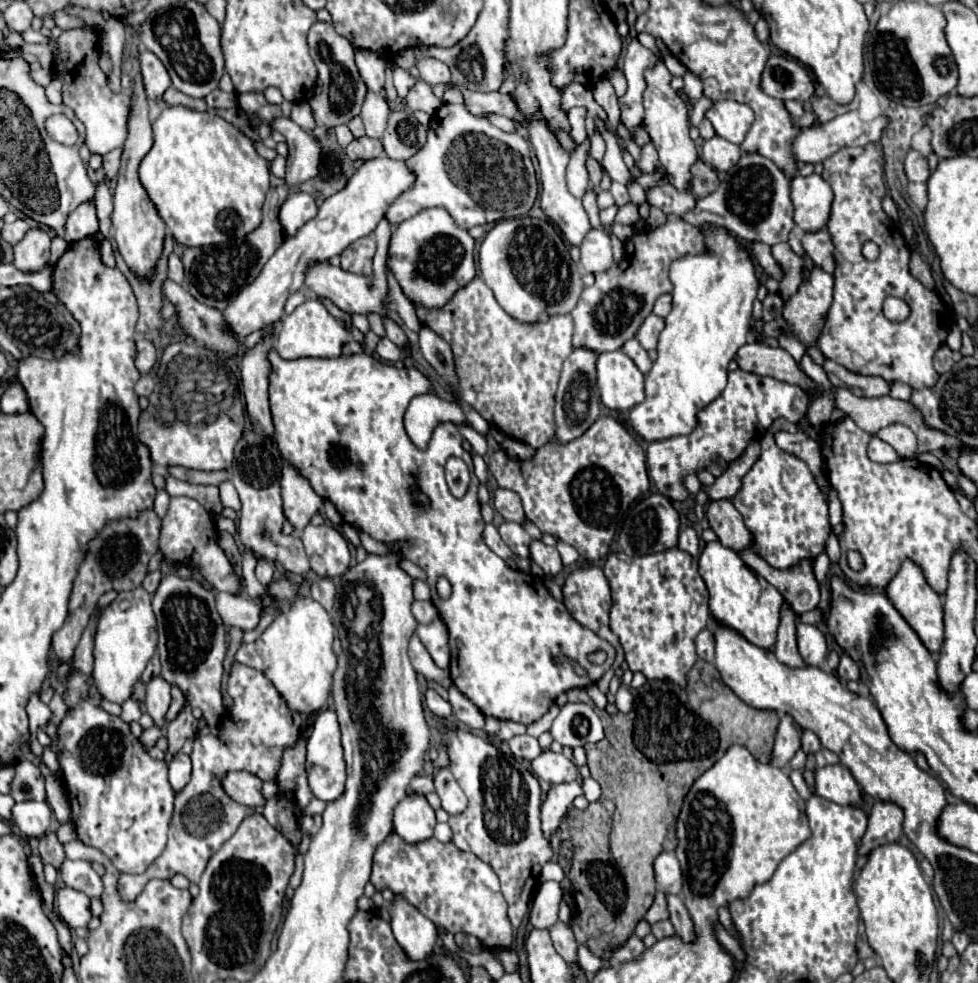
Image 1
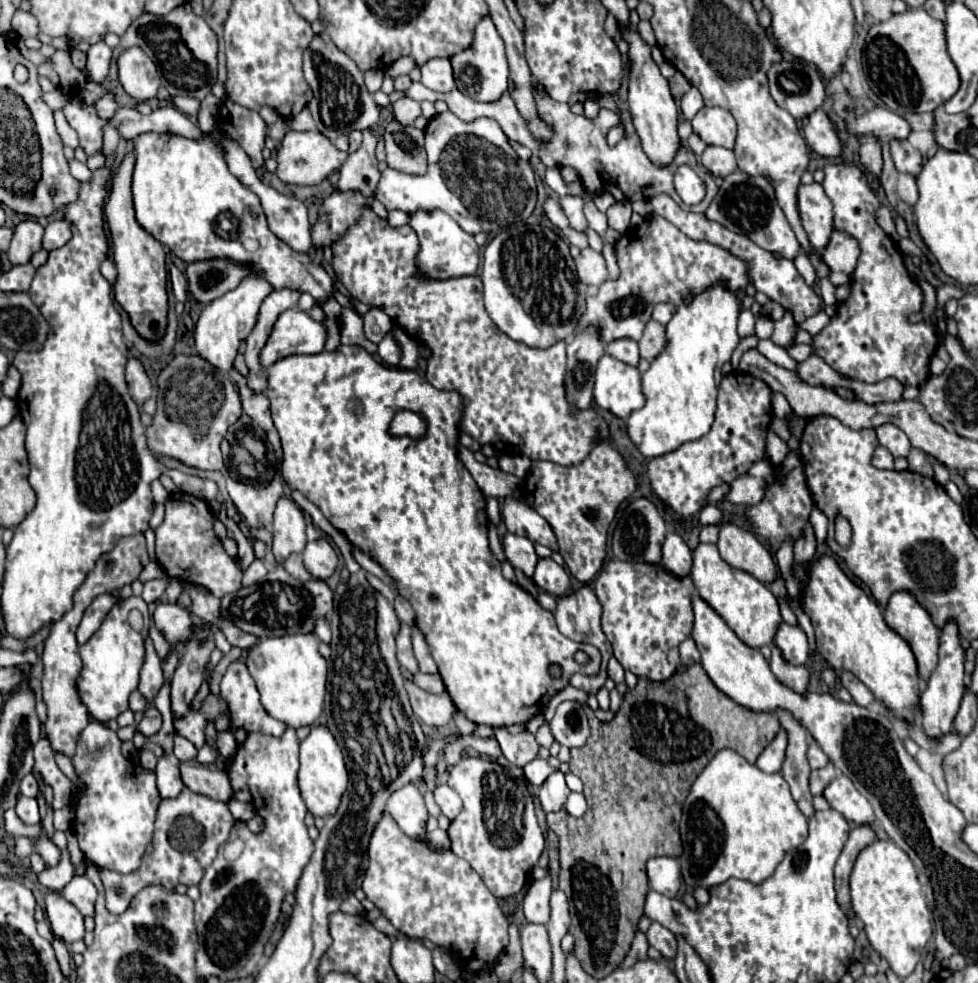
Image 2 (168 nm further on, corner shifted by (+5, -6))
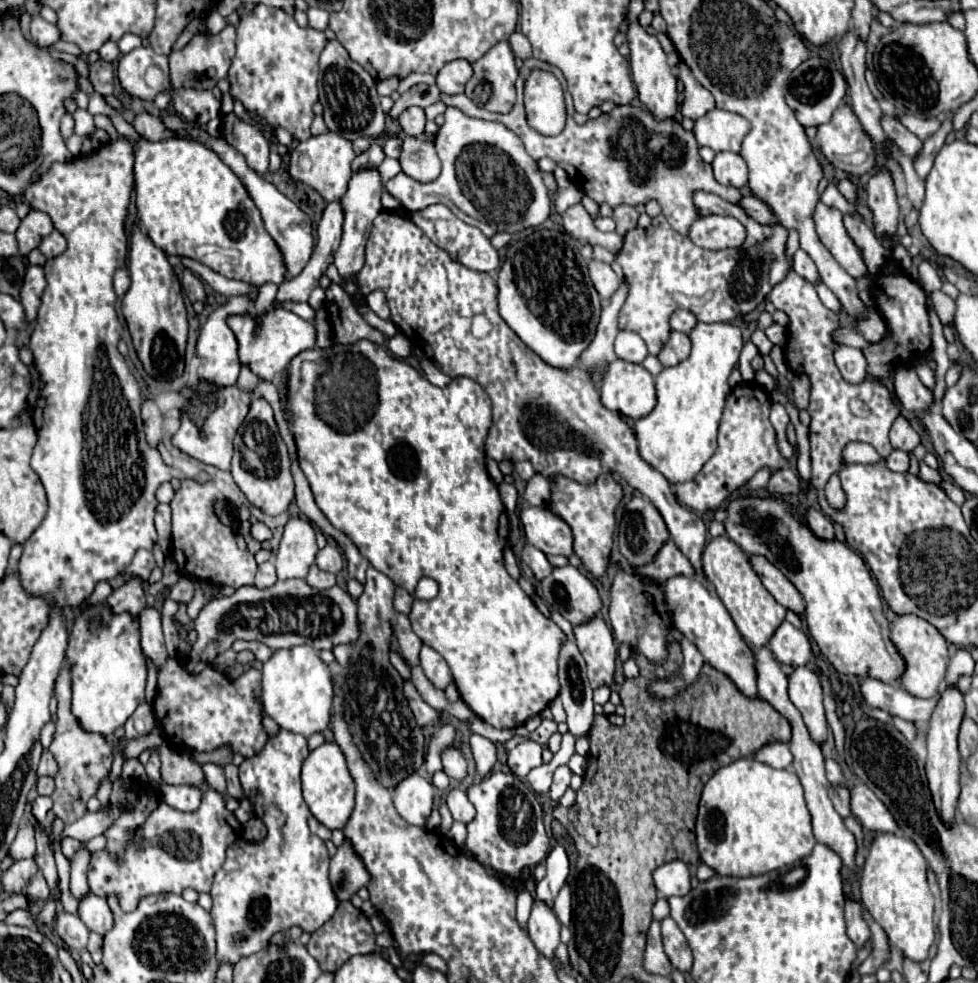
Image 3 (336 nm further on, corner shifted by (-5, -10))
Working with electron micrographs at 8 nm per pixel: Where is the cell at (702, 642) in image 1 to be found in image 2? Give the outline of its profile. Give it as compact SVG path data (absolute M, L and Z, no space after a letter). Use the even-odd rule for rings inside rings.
M687 638L685 642L681 642L679 646L679 652L681 652L681 662L685 666L691 666L691 664L697 664L701 660L701 654L693 642L693 638Z

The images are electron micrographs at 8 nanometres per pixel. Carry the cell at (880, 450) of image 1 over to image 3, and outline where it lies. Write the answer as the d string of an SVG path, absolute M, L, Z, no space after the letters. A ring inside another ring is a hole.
M893 450L887 458L887 466L893 472L907 472L909 470L909 454L903 450Z

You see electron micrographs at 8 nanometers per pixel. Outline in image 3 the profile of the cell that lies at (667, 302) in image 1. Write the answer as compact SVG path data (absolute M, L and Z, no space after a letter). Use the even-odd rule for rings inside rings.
M675 310L671 314L671 328L673 330L677 330L677 332L691 332L695 326L697 326L697 318L689 310Z

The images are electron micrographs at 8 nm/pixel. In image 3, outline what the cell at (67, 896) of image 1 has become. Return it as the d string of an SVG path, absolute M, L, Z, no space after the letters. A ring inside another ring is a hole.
M61 912L55 918L55 930L61 936L61 940L65 942L65 946L69 950L83 950L87 946L87 938L89 938L89 930L87 926L81 922L79 916Z

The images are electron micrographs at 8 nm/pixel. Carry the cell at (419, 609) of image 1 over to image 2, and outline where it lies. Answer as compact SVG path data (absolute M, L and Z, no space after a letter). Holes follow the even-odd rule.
M401 596L395 598L395 612L397 612L397 616L399 616L399 620L401 620L403 624L415 626L415 612L413 612L411 604L409 604L405 598L401 598Z

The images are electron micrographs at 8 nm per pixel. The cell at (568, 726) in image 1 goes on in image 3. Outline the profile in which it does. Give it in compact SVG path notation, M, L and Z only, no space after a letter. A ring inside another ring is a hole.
M553 612L551 614L551 620L563 630L565 634L565 642L561 646L561 652L559 652L559 684L561 684L561 690L559 690L559 698L563 700L563 708L567 712L567 724L569 724L569 732L573 736L587 736L589 730L591 730L591 724L593 724L593 700L591 700L591 686L587 682L587 674L585 674L585 662L583 662L583 656L579 652L579 648L575 646L575 636L573 636L573 626L571 622L567 622L559 612Z

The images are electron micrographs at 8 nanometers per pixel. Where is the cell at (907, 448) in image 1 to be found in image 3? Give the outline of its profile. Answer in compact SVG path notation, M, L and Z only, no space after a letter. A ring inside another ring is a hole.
M905 416L895 418L895 422L891 426L891 432L889 432L889 438L891 438L893 448L905 450L905 452L911 452L921 442L917 430L909 424L909 420Z

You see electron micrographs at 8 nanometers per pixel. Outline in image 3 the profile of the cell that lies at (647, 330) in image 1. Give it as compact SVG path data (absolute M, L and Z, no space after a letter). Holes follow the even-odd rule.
M671 332L669 342L663 346L663 350L659 352L659 362L663 366L677 366L679 362L683 362L691 352L691 338L689 334L683 332Z

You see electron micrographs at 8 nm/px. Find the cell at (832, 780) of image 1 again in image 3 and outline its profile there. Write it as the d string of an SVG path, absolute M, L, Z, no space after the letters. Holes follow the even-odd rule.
M857 784L851 792L851 812L867 830L873 830L873 832L897 832L899 830L887 806L863 784Z

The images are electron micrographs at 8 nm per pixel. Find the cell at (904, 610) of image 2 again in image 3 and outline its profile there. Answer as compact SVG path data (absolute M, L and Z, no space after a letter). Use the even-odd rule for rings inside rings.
M905 614L905 616L899 616L897 622L893 624L891 642L899 650L905 662L905 672L899 678L899 686L917 698L933 698L939 690L939 684L945 678L945 668L949 660L947 640L929 622L917 618L915 614Z

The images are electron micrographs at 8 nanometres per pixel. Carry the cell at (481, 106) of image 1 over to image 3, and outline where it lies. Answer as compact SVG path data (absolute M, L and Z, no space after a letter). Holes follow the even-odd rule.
M527 58L523 66L519 68L517 102L509 114L487 112L485 108L475 106L465 94L457 94L457 96L443 94L441 98L447 106L455 106L467 116L495 120L495 122L505 124L509 130L513 130L521 138L527 154L533 160L541 160L543 156L555 160L557 166L561 166L569 174L569 180L577 184L597 204L607 202L611 208L615 208L619 204L637 206L637 204L647 204L649 200L657 200L669 224L683 236L689 234L689 228L693 220L697 218L695 208L693 208L693 194L697 190L717 194L731 204L739 204L739 198L743 198L741 190L733 186L721 186L713 178L711 164L705 164L703 158L699 156L699 146L695 142L693 132L683 130L683 126L675 122L673 118L655 122L653 116L645 108L637 108L629 104L615 106L609 114L601 114L597 120L587 120L583 126L579 126L569 114L567 126L563 128L559 136L553 136L553 138L547 138L547 136L537 134L535 130L529 130L527 118L523 114L523 104L521 104L521 88L533 68L553 72L563 84L563 88L567 86L557 66L551 66L549 62L543 62L537 58Z

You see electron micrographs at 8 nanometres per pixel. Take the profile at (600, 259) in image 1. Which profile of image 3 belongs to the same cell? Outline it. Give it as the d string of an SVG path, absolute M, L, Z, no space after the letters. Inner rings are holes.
M591 260L589 262L589 276L591 276L593 286L601 298L611 298L611 294L619 288L619 280L617 280L615 272L605 262Z

